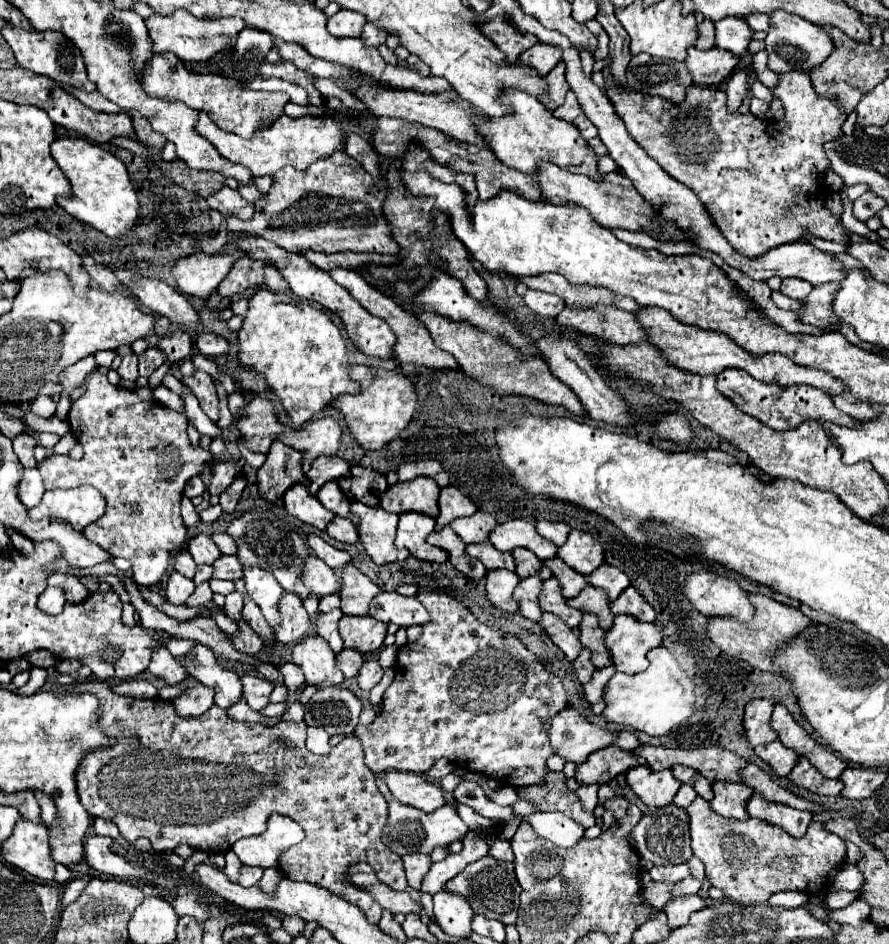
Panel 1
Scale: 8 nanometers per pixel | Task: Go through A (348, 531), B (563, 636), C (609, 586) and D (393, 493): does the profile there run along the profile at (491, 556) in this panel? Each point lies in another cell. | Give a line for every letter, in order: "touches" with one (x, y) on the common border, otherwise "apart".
A: apart
B: apart
C: apart
D: apart

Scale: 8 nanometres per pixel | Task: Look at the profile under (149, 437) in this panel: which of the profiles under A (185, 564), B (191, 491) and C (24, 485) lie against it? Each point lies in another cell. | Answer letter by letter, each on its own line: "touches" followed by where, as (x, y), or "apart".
A: touches (177, 551)
B: touches (187, 482)
C: touches (41, 477)

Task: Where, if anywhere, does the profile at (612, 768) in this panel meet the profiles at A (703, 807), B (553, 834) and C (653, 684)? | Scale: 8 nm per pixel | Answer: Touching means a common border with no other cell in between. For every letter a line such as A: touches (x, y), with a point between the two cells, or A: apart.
A: apart
B: apart
C: apart

